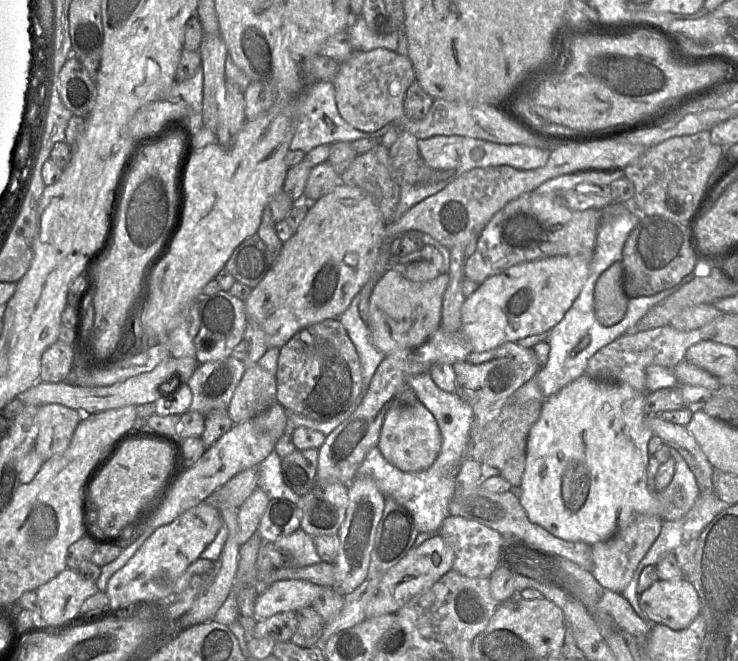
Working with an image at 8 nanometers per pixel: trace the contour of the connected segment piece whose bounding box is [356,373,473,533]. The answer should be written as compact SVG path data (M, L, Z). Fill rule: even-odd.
M429 373L412 376L408 385L415 391L418 401L425 405L437 420L442 436L442 447L438 457L426 470L404 472L388 462L375 447L368 452L358 468L356 478L371 477L385 497L393 498L410 511L420 533L437 533L443 520L450 515L448 505L455 493L458 468L467 456L473 409L456 392L446 392L439 388Z

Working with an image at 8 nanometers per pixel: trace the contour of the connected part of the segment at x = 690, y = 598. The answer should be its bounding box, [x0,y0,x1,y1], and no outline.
[639,578,700,630]

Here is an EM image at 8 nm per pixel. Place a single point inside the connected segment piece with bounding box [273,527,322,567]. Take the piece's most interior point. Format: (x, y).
(299, 544)

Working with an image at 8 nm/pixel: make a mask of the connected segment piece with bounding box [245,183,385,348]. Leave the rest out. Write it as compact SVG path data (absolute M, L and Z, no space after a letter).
M342 183L314 201L296 232L283 242L272 268L245 301L246 315L265 331L268 348L282 347L294 334L309 325L339 318L370 278L384 229L384 218L379 206L370 194L359 187Z

